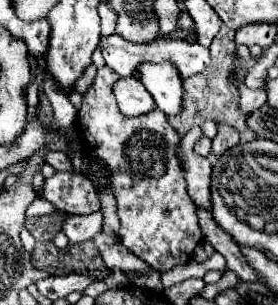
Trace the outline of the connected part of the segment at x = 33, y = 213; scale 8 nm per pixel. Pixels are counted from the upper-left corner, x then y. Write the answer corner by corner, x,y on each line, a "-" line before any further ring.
35,199
25,211
27,217
41,217
41,215
51,215
51,213
59,213
59,211
51,207
49,203
45,203
45,199

